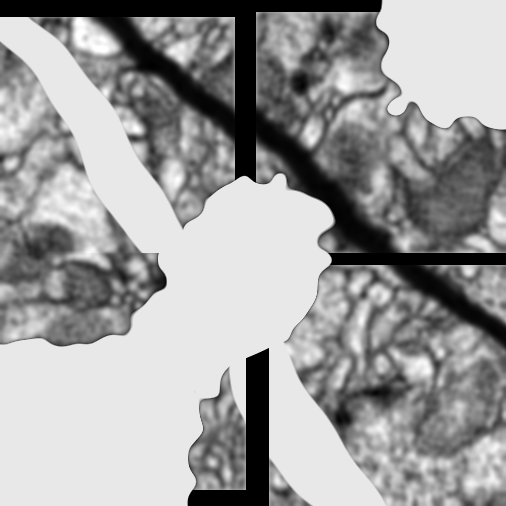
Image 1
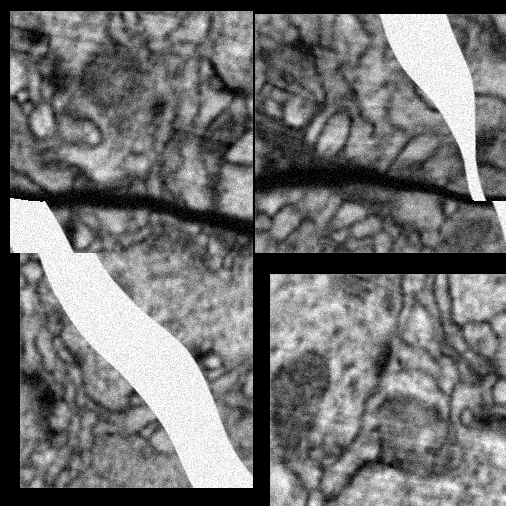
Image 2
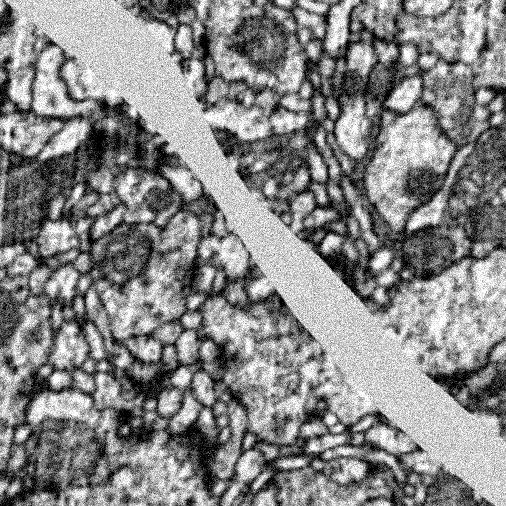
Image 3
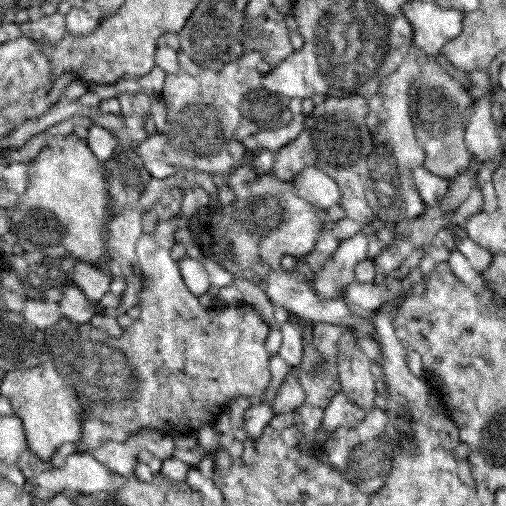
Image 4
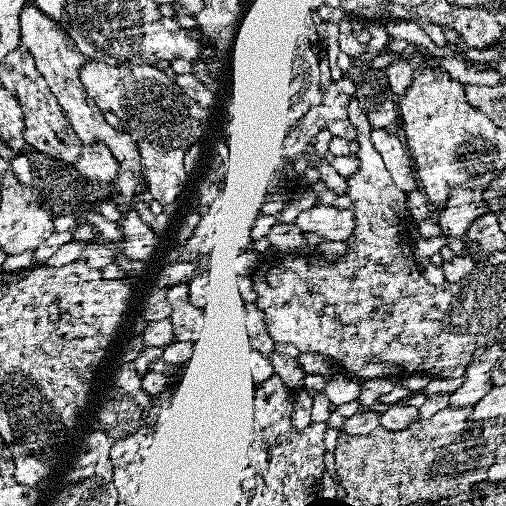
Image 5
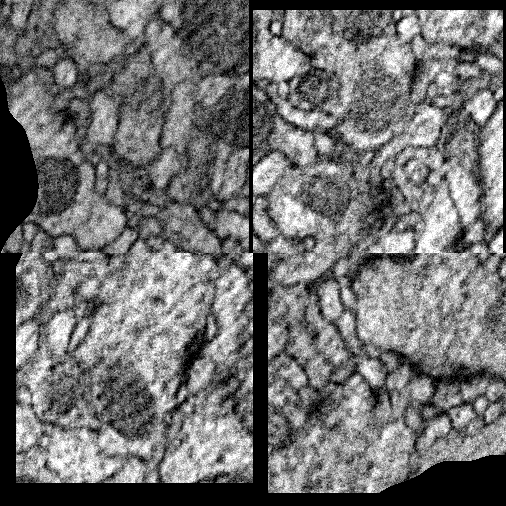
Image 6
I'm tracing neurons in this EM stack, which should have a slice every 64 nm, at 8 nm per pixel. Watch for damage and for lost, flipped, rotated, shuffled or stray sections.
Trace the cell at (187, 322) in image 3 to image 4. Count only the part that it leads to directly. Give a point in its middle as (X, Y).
(272, 343)

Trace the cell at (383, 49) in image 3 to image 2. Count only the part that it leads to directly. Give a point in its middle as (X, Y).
(238, 109)

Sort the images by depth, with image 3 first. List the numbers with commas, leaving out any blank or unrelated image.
3, 2, 1, 5, 6, 4

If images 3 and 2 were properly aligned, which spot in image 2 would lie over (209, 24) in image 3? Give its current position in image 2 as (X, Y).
(59, 61)

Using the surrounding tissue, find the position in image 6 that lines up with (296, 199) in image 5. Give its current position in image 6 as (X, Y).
(368, 222)

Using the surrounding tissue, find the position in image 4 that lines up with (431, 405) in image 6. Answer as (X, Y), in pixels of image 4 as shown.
(203, 457)

